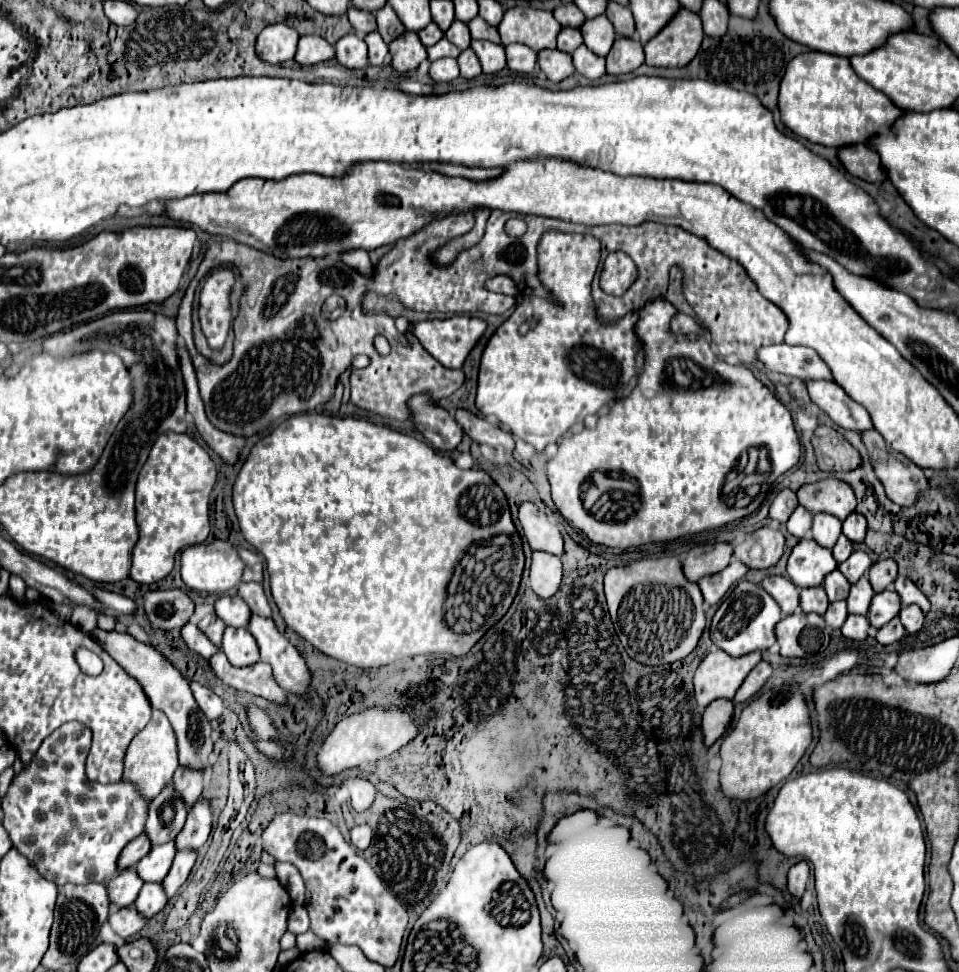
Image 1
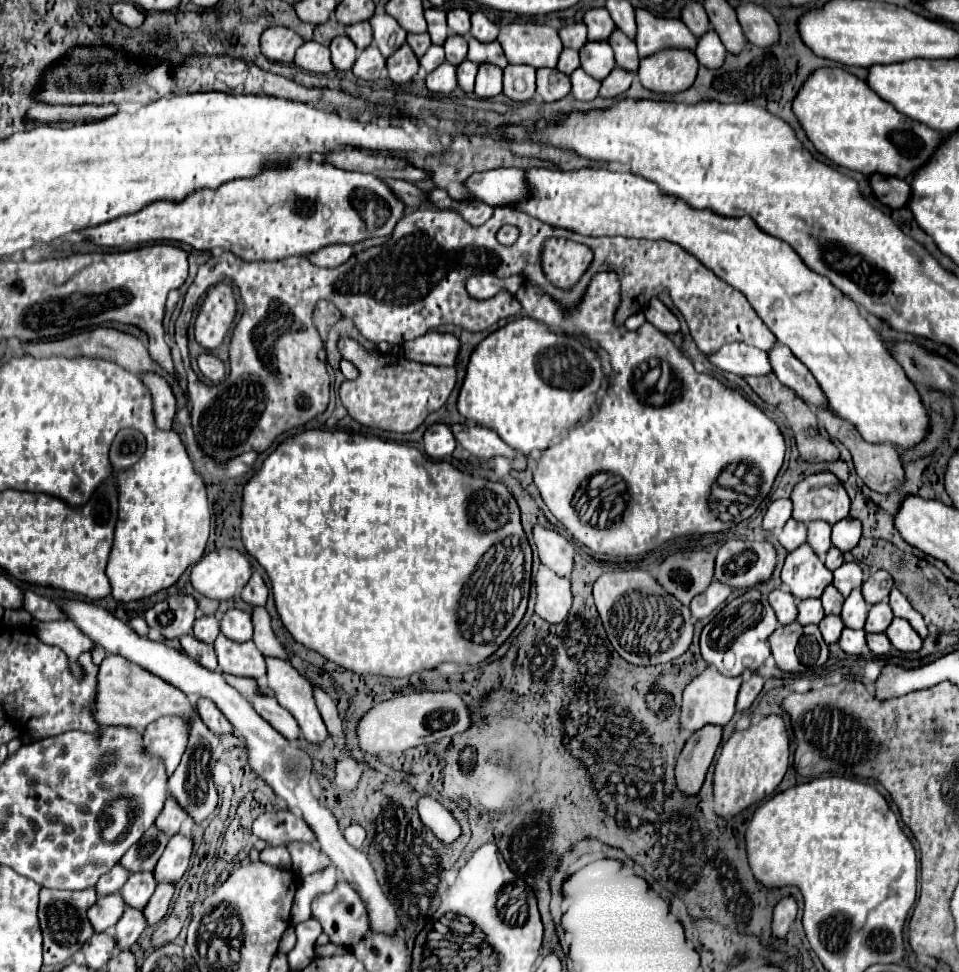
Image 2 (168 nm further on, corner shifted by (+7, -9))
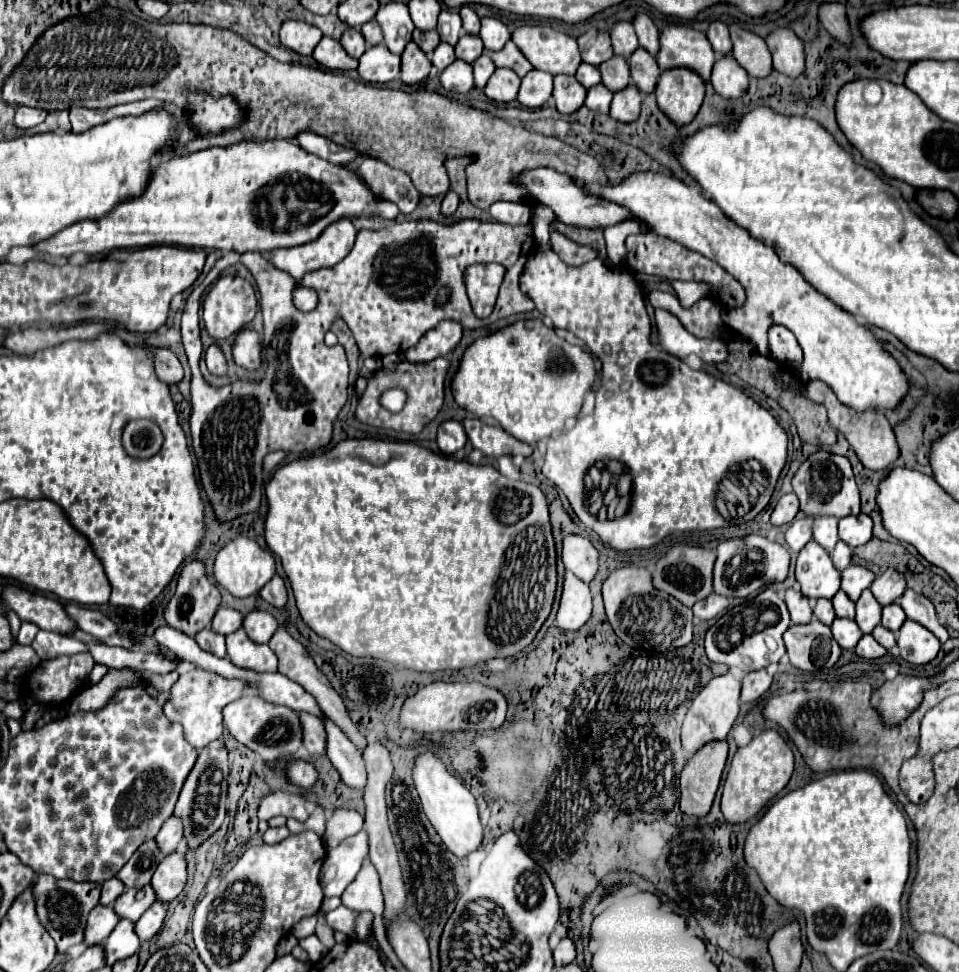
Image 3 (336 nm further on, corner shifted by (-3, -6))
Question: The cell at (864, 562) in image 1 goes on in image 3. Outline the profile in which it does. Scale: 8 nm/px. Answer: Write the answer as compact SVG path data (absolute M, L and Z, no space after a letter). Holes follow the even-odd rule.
M852 564L848 566L844 572L842 572L842 590L848 594L850 600L858 600L860 594L870 588L870 584L874 582L874 574L864 568L864 566L858 566L858 564Z

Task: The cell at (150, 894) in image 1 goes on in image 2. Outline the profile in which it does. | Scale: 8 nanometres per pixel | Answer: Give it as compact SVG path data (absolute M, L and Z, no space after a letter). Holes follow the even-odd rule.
M128 907L122 915L122 919L114 925L114 937L116 937L116 943L120 949L124 947L130 947L132 943L136 943L136 939L142 935L142 931L146 929L146 917L144 917L144 911L142 909L134 909L134 907Z

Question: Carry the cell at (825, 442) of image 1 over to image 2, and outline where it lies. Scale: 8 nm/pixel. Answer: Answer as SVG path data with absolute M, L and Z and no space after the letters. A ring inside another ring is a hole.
M772 373L770 377L746 377L746 381L750 383L750 387L752 387L766 403L776 405L776 407L786 415L788 425L790 425L792 431L794 431L794 439L796 439L796 447L798 447L798 451L800 451L800 457L802 457L806 463L822 463L822 461L830 463L830 461L838 461L838 455L840 455L840 453L838 453L836 445L834 445L830 439L822 437L820 431L818 431L816 413L814 413L804 401L800 401L800 399L794 395L792 389L786 389L784 385L780 385L780 381L774 377L774 373Z

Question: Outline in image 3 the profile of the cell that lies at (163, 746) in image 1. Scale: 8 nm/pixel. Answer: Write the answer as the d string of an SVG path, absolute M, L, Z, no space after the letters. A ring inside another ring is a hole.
M182 668L178 682L170 688L170 696L164 704L164 714L168 714L170 722L180 722L184 726L184 736L188 738L188 742L192 742L192 746L204 748L206 744L222 736L222 710L230 702L242 698L246 688L248 684L238 678L224 678L200 668Z

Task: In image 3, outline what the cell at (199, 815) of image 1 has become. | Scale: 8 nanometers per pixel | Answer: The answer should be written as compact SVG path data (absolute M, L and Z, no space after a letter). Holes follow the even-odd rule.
M176 852L158 864L150 880L156 900L164 904L178 898L184 884L186 884L186 858L184 854L176 854Z

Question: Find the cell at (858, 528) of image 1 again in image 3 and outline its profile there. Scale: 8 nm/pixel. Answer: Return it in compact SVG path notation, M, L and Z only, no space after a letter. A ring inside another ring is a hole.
M866 514L840 518L838 534L840 534L840 540L844 540L850 548L862 546L872 538L872 520Z

